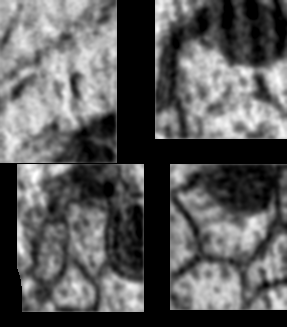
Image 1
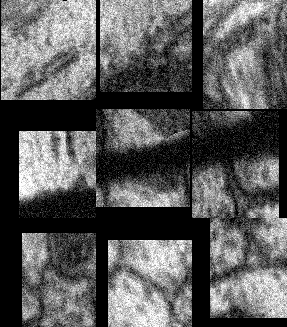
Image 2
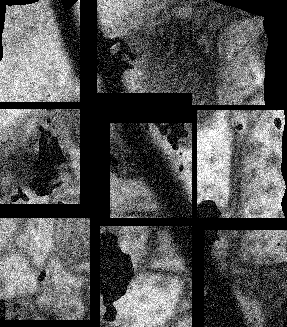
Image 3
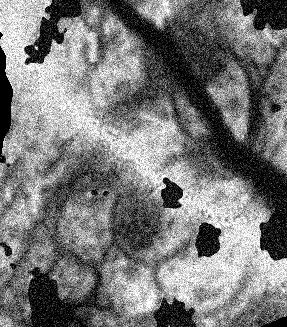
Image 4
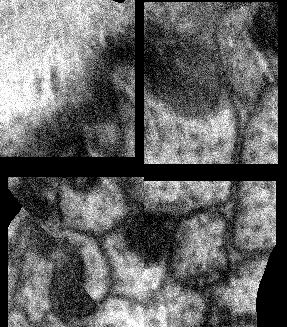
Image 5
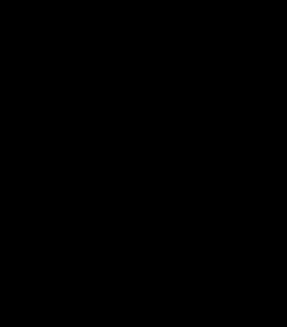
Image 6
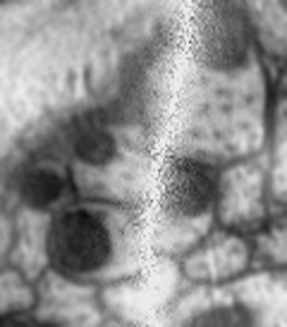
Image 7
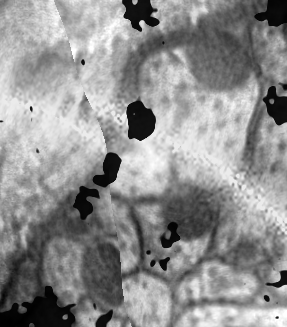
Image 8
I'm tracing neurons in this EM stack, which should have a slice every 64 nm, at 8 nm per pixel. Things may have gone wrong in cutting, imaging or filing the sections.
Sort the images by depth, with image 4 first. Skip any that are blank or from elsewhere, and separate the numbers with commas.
4, 8, 1, 2, 5, 7, 3

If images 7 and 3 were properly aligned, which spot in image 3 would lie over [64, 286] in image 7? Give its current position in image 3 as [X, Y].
[63, 275]

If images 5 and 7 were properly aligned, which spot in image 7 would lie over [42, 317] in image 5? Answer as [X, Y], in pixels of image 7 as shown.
[40, 273]

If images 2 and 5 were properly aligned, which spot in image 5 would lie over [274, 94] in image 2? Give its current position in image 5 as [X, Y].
[257, 30]

